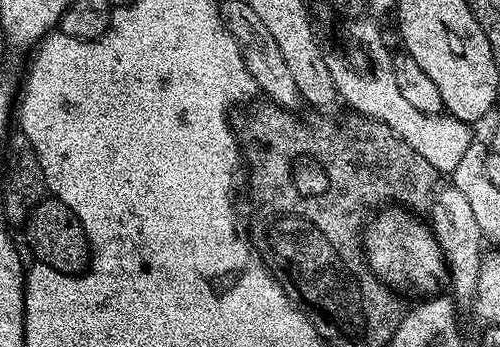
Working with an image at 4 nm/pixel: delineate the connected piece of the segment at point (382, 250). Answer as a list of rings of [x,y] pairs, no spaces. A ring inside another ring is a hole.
[[[398,211],[402,213],[386,213],[382,217],[382,229],[365,230],[362,247],[366,254],[366,264],[370,270],[378,276],[378,280],[384,282],[389,288],[399,294],[422,293],[418,295],[434,295],[439,292],[438,284],[444,281],[444,262],[442,260],[442,248],[434,238],[433,228],[425,220],[417,221],[413,212]]]

